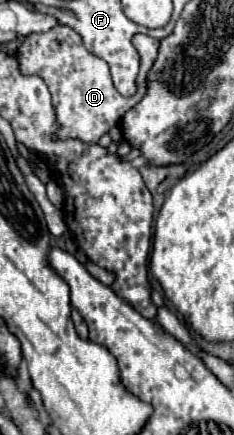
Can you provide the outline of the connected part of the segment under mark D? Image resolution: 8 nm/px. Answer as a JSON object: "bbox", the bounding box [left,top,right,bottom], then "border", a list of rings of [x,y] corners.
{"bbox":[16,25,160,143],"border":[[[58,25],[46,33],[32,33],[24,39],[24,43],[16,51],[20,71],[24,75],[40,75],[46,81],[52,93],[52,105],[58,115],[56,137],[74,137],[84,143],[96,143],[104,133],[120,123],[124,113],[128,113],[128,109],[132,109],[132,105],[136,105],[140,97],[144,97],[144,89],[148,89],[148,69],[152,69],[152,61],[156,61],[160,41],[148,35],[136,35],[134,47],[140,51],[142,57],[138,73],[138,93],[132,97],[122,97],[112,85],[108,65],[100,61],[100,57],[84,49],[82,37],[72,27]]]}

